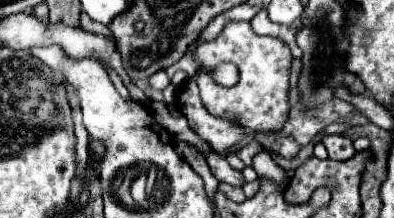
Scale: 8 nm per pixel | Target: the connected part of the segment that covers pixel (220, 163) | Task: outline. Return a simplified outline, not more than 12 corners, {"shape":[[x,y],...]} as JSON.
{"shape":[[211,151],[207,163],[219,181],[233,187],[245,183],[223,155]]}

